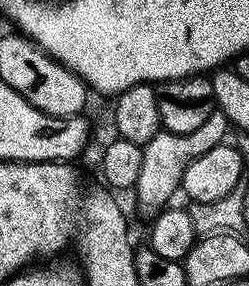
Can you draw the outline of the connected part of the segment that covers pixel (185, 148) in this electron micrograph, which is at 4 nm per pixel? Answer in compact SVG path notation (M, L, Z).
M215 110L209 113L209 117L200 127L193 129L193 133L173 133L172 131L160 130L158 135L145 144L142 144L143 156L141 157L141 174L137 177L133 188L133 196L139 202L141 210L147 217L154 217L159 214L172 201L171 198L180 194L185 169L201 157L201 153L209 153L219 143L228 138L229 124L225 113Z

